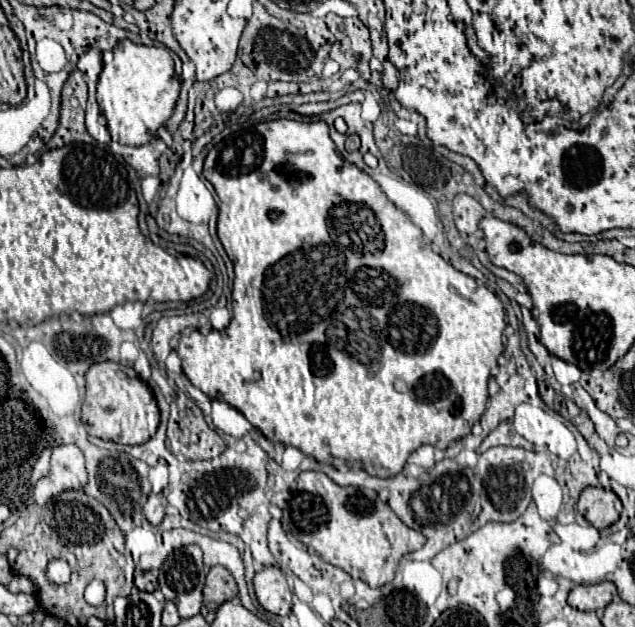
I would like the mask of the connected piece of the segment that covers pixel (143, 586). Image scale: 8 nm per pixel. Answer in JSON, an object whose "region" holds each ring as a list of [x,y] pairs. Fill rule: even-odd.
{"region":[[[150,571],[134,579],[134,586],[142,592],[152,593],[158,589],[158,580]]]}

